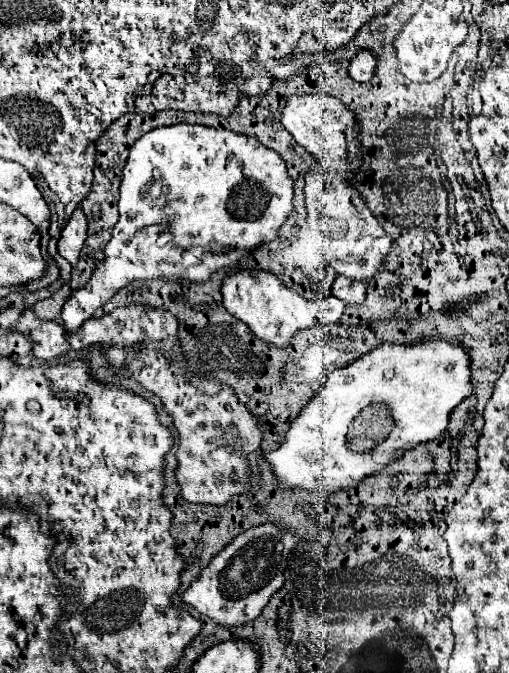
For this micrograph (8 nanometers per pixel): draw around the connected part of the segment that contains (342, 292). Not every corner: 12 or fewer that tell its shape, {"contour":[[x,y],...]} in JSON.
{"contour":[[338,276],[332,294],[346,304],[366,300],[366,282]]}

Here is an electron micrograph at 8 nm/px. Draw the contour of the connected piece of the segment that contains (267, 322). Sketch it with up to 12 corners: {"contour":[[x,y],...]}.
{"contour":[[242,270],[222,284],[224,308],[252,336],[288,348],[328,314],[274,274]]}

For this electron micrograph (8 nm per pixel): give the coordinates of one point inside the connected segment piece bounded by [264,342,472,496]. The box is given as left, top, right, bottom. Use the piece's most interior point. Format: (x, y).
(396, 397)

